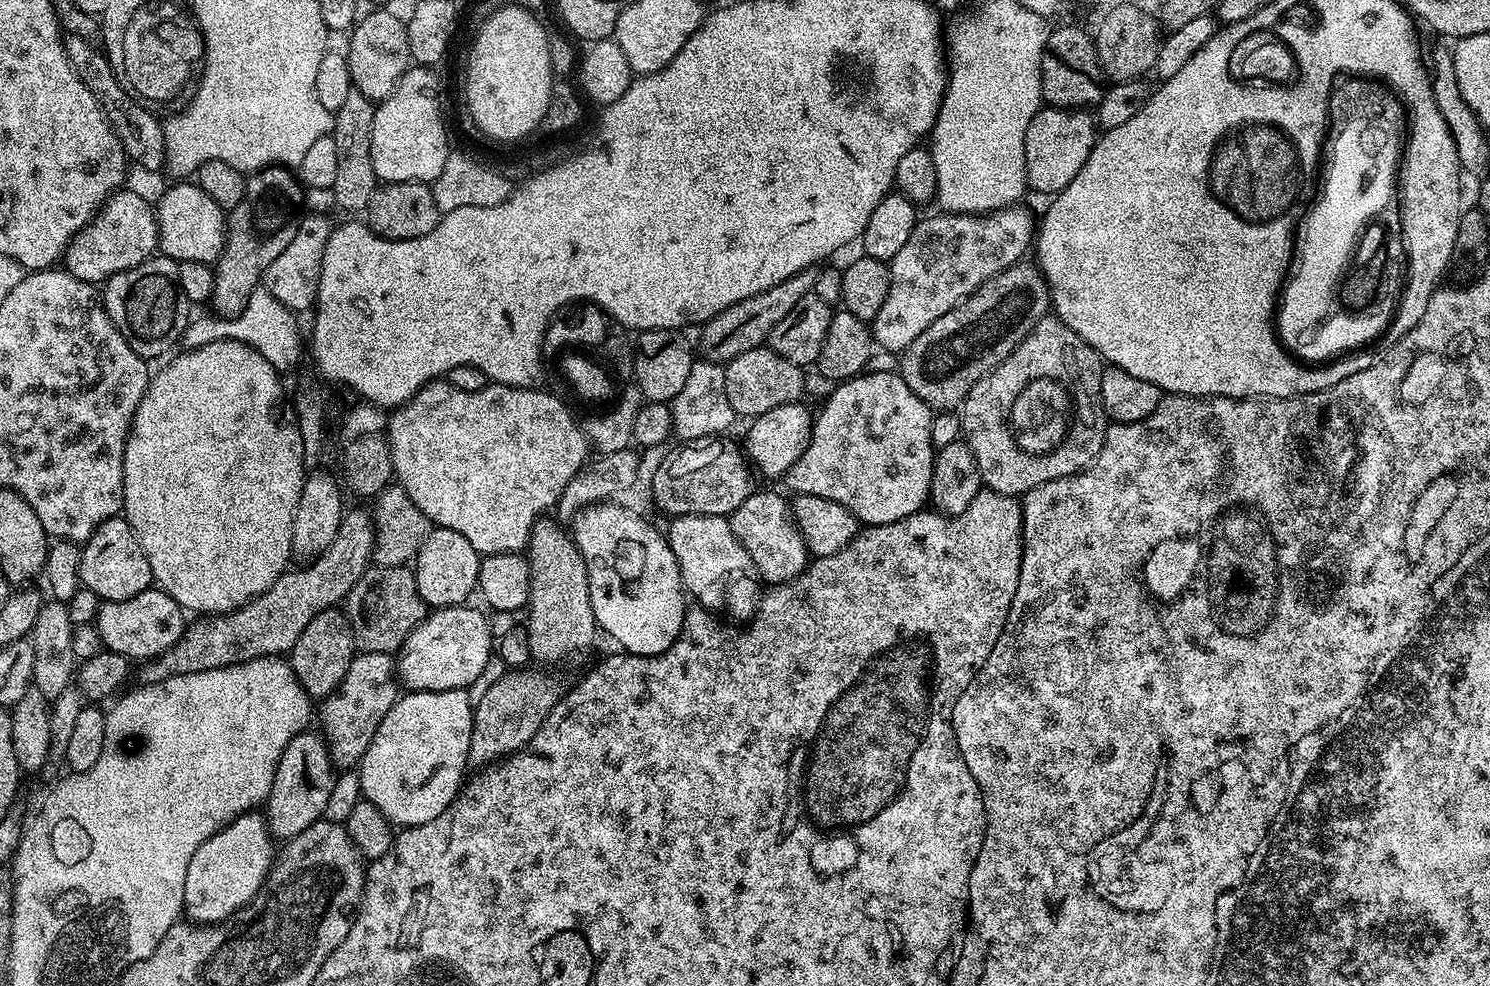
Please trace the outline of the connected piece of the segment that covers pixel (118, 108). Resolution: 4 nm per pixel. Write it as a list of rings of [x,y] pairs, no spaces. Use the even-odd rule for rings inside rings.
[[[69,35],[66,40],[68,57],[70,58],[74,70],[90,86],[93,94],[100,99],[100,104],[108,116],[112,128],[118,134],[118,138],[124,147],[124,155],[129,161],[141,164],[148,172],[156,172],[159,168],[163,169],[166,164],[164,155],[164,125],[151,112],[151,107],[137,102],[133,97],[128,95],[118,82],[114,70],[110,66],[107,55],[103,47],[92,45],[91,39],[82,36]]]

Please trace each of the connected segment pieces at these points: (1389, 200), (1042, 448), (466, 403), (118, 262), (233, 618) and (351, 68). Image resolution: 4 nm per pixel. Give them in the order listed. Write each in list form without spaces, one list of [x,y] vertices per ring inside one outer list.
[[[1352,74],[1347,78],[1341,79],[1339,83],[1333,87],[1331,97],[1328,101],[1328,115],[1330,117],[1330,128],[1344,128],[1344,130],[1340,130],[1338,134],[1330,134],[1327,137],[1326,164],[1328,160],[1328,169],[1324,172],[1324,189],[1320,192],[1320,201],[1313,206],[1312,213],[1308,216],[1308,225],[1304,228],[1304,245],[1302,245],[1301,248],[1299,245],[1298,248],[1298,263],[1295,265],[1290,279],[1283,285],[1282,299],[1278,304],[1279,339],[1289,353],[1295,354],[1297,357],[1305,356],[1305,358],[1300,358],[1308,362],[1324,362],[1329,358],[1339,357],[1349,350],[1356,350],[1361,346],[1367,345],[1364,343],[1366,343],[1367,340],[1374,339],[1376,335],[1377,339],[1377,337],[1387,329],[1398,307],[1402,289],[1406,284],[1404,227],[1400,221],[1400,194],[1398,191],[1400,175],[1406,170],[1396,170],[1396,162],[1398,162],[1398,154],[1400,154],[1398,132],[1378,132],[1378,130],[1374,130],[1374,124],[1376,124],[1376,126],[1390,124],[1390,128],[1398,128],[1400,122],[1402,122],[1402,128],[1406,128],[1410,120],[1410,106],[1407,106],[1406,102],[1402,102],[1402,96],[1394,90],[1394,86],[1391,85],[1388,79],[1381,79],[1377,82],[1374,78],[1366,78],[1362,74]]]
[[[1052,314],[1045,315],[1043,320],[1039,320],[1032,327],[1032,333],[993,372],[986,373],[970,390],[968,397],[964,399],[962,411],[959,413],[962,436],[970,446],[970,450],[978,462],[981,481],[993,492],[1000,492],[1003,496],[1020,498],[1033,490],[1039,489],[1041,484],[1057,480],[1063,476],[1075,476],[1077,472],[1083,472],[1096,459],[1100,451],[1103,450],[1106,439],[1106,433],[1104,433],[1106,417],[1104,414],[1104,403],[1102,402],[1102,374],[1104,370],[1105,365],[1102,363],[1098,353],[1082,337],[1074,334],[1074,330],[1070,330],[1070,326],[1066,326]]]
[[[437,378],[425,388],[420,388],[405,404],[401,404],[391,413],[392,421],[388,424],[388,432],[386,431],[386,448],[390,456],[392,452],[390,468],[400,487],[406,490],[414,506],[418,506],[418,510],[426,514],[428,521],[462,534],[462,538],[466,538],[466,542],[470,542],[470,546],[474,546],[474,550],[484,556],[507,552],[523,553],[528,547],[528,539],[537,520],[555,509],[560,503],[564,487],[589,463],[590,441],[587,431],[568,413],[567,406],[558,397],[540,391],[536,388],[515,388],[513,384],[489,382],[482,390],[467,392],[454,390],[454,386],[450,386],[447,379]]]
[[[117,190],[109,196],[87,232],[77,241],[78,248],[74,248],[66,258],[67,271],[93,286],[108,281],[122,270],[130,270],[144,260],[152,259],[160,246],[155,207],[151,203],[148,205],[138,193],[124,191]]]
[[[356,520],[356,528],[348,528],[348,524],[340,524],[338,534],[334,542],[315,560],[307,566],[300,566],[297,572],[285,570],[278,579],[273,582],[272,587],[268,588],[261,596],[255,596],[248,601],[243,608],[223,614],[208,614],[203,618],[187,625],[184,629],[184,638],[179,640],[174,647],[166,650],[162,655],[154,660],[147,661],[140,672],[141,681],[144,684],[156,684],[160,680],[165,680],[167,676],[177,676],[187,672],[201,672],[210,668],[221,668],[231,664],[241,664],[247,660],[257,660],[263,656],[280,656],[281,654],[291,653],[294,642],[298,642],[298,634],[306,630],[310,618],[327,608],[335,608],[341,602],[347,601],[350,590],[370,567],[370,557],[373,555],[374,548],[368,545],[368,530],[370,528],[360,528],[360,520]]]
[[[372,12],[369,16],[361,15],[351,29],[352,37],[348,40],[348,76],[352,79],[351,87],[361,92],[367,100],[381,102],[395,91],[404,73],[413,63],[408,41],[408,25],[392,12]]]

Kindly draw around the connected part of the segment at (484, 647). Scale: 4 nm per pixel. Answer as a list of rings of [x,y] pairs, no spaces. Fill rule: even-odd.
[[[457,606],[429,611],[420,625],[405,638],[398,652],[398,680],[405,689],[414,692],[467,689],[483,675],[494,656],[492,626],[487,615],[483,616],[478,609],[468,607]]]

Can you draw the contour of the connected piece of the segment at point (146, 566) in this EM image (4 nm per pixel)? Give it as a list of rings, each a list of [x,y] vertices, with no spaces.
[[[122,516],[104,520],[90,539],[83,543],[78,574],[83,587],[93,590],[101,601],[107,603],[136,597],[153,583],[149,559],[133,528]]]

